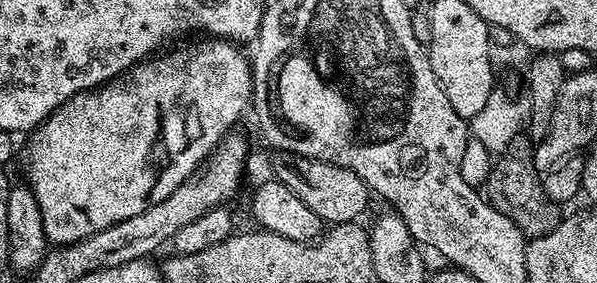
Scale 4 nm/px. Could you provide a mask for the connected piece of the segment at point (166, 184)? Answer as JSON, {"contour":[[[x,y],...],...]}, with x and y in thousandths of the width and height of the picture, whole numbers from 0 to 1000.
{"contour":[[[385,138],[335,141],[295,180],[275,177],[169,307],[124,336],[59,452],[45,519],[42,647],[69,724],[69,795],[75,795],[80,862],[114,873],[196,795],[196,781],[243,753],[263,710],[276,710],[392,452],[387,445],[405,413],[407,389],[415,389],[424,350],[415,198],[407,198]]]}

